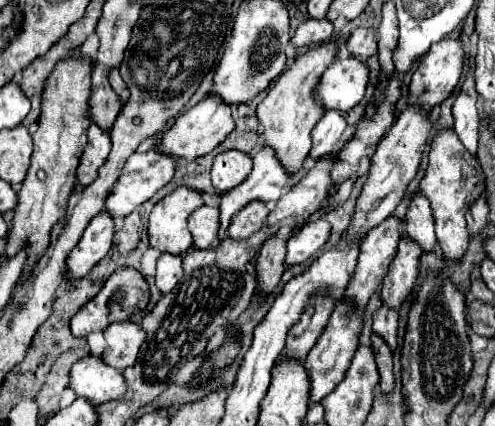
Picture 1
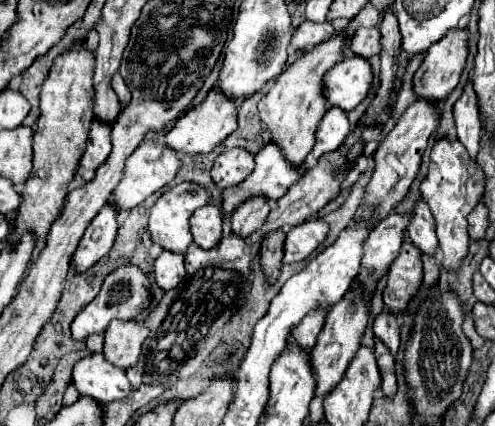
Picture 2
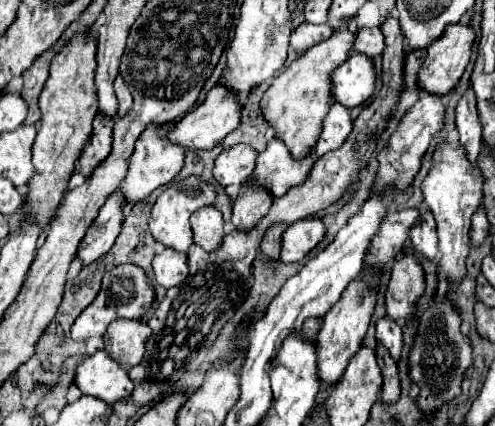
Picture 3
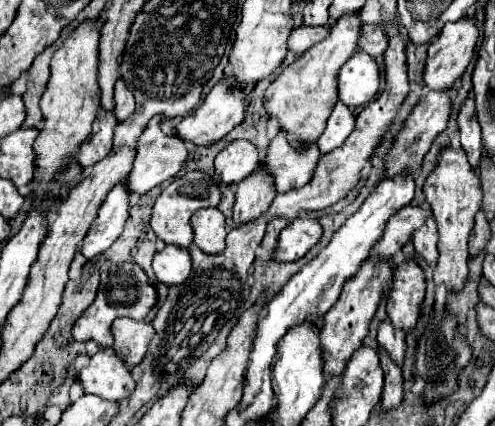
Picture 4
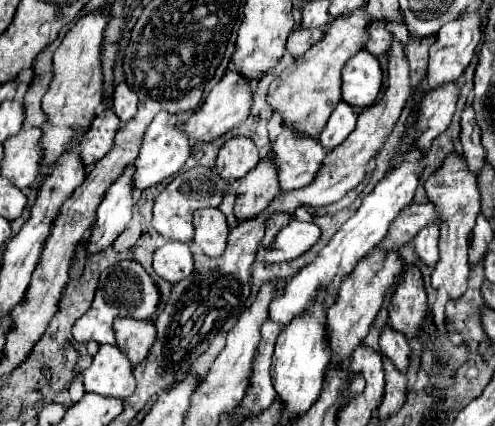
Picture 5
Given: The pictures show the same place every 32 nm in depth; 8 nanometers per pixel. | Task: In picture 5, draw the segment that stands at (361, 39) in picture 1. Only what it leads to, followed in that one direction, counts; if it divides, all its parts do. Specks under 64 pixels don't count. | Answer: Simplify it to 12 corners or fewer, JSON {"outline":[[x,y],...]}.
{"outline":[[372,22],[366,28],[364,50],[372,56],[386,54],[392,34],[386,22]]}

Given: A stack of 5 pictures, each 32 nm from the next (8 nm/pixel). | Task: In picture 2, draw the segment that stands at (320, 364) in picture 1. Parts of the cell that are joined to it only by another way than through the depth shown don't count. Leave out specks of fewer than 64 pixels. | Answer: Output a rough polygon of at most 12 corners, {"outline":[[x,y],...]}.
{"outline":[[370,302],[332,306],[312,348],[316,396],[326,396],[360,348]]}

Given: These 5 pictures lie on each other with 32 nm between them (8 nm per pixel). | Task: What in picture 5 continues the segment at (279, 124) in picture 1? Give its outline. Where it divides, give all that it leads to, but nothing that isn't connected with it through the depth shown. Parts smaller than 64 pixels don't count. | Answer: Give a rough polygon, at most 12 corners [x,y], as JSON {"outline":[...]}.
{"outline":[[344,14],[268,88],[272,112],[318,138],[340,102],[364,14]]}

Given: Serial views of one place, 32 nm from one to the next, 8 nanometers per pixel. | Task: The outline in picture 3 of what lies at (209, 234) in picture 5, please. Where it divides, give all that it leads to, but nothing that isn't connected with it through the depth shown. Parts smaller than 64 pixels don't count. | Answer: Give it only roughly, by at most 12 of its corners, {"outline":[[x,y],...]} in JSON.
{"outline":[[214,206],[190,216],[194,242],[206,252],[220,248],[224,220]]}

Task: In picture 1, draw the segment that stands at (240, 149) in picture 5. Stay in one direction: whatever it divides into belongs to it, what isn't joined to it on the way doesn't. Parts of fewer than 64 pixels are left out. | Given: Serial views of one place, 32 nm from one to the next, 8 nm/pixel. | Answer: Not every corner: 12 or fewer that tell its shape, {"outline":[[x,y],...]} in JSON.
{"outline":[[238,150],[214,158],[212,186],[224,194],[248,178],[252,158]]}

